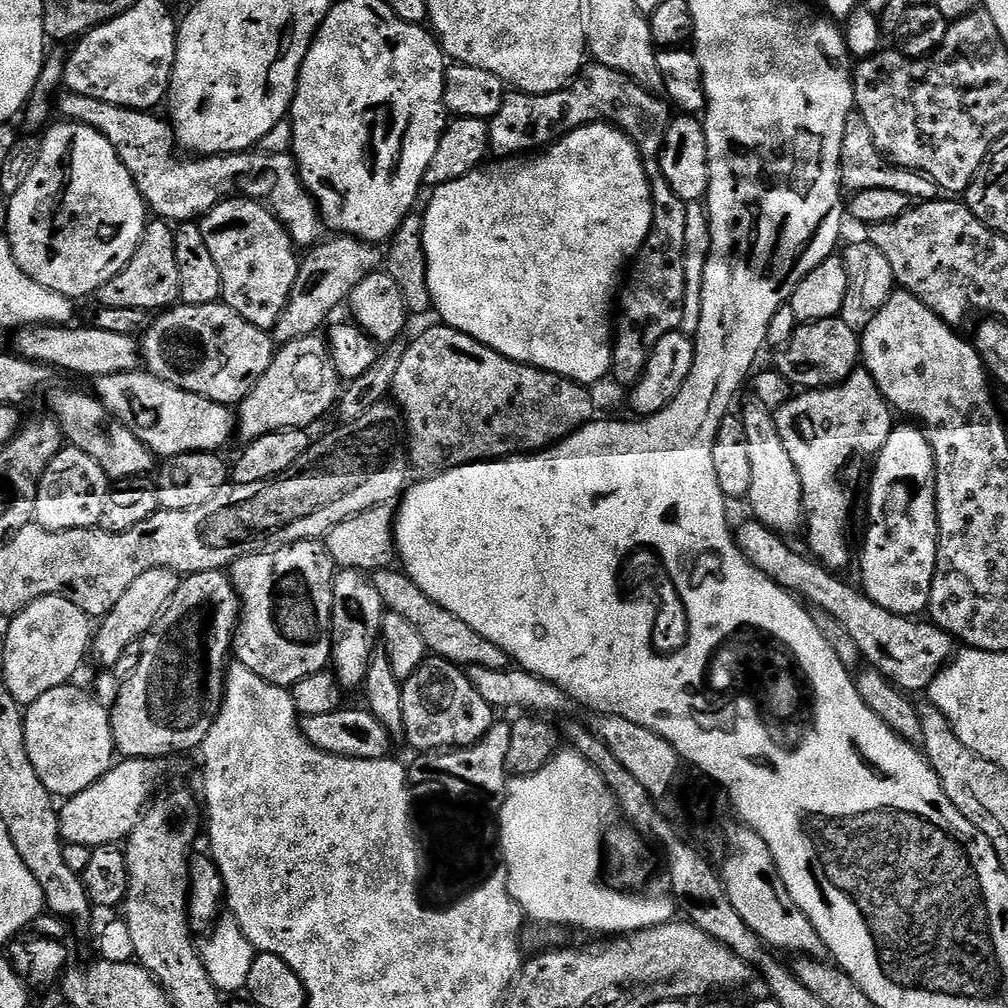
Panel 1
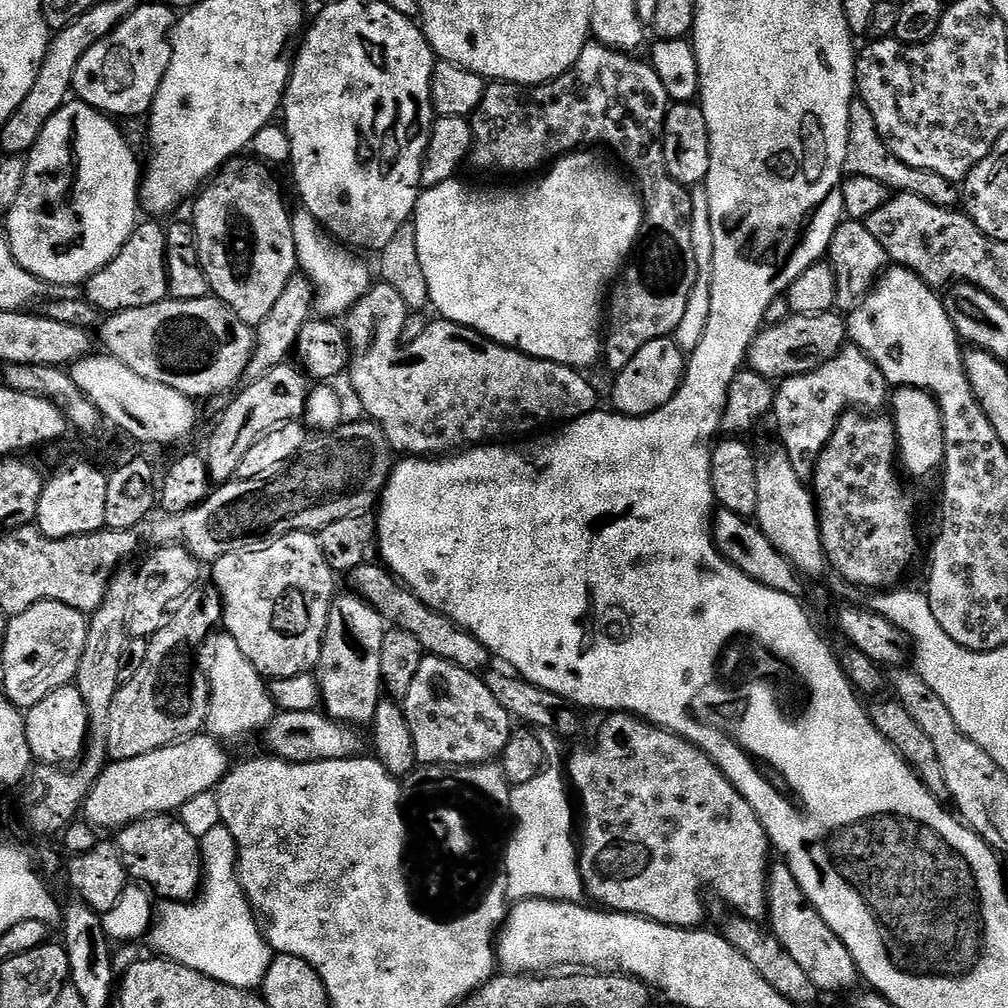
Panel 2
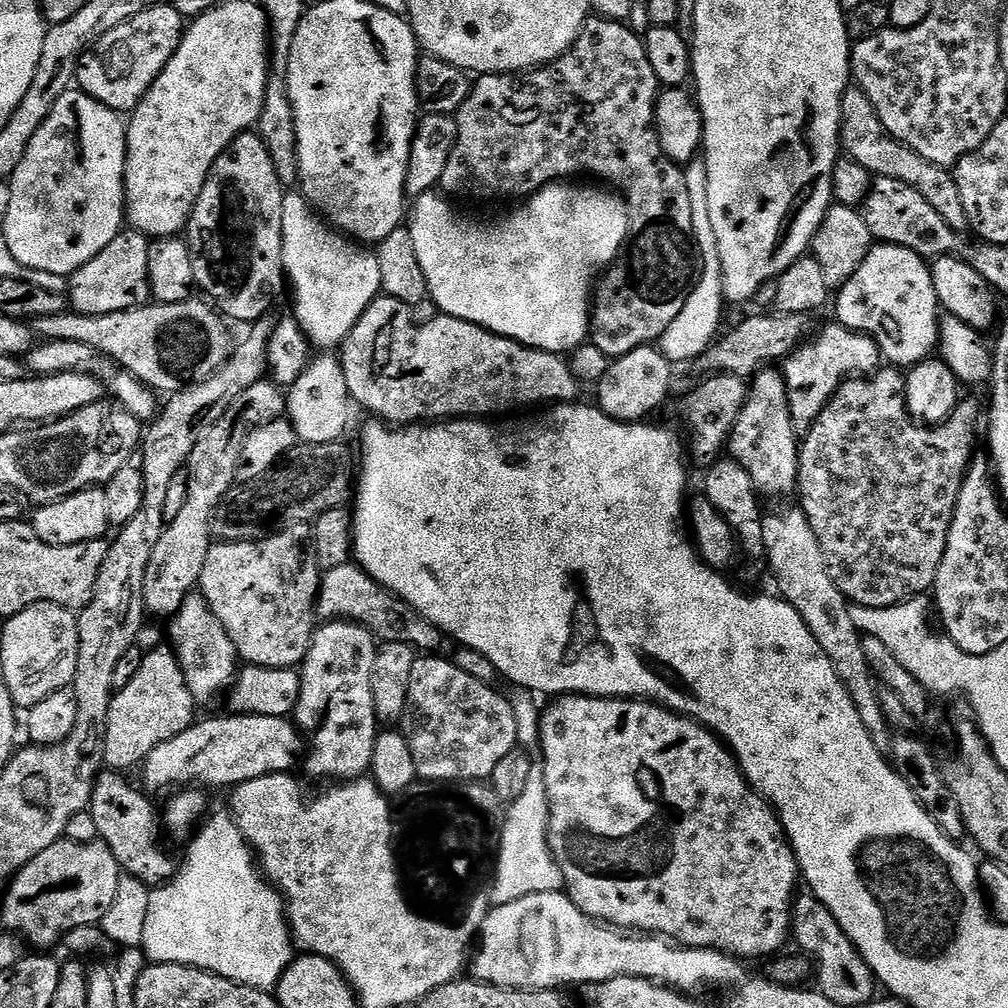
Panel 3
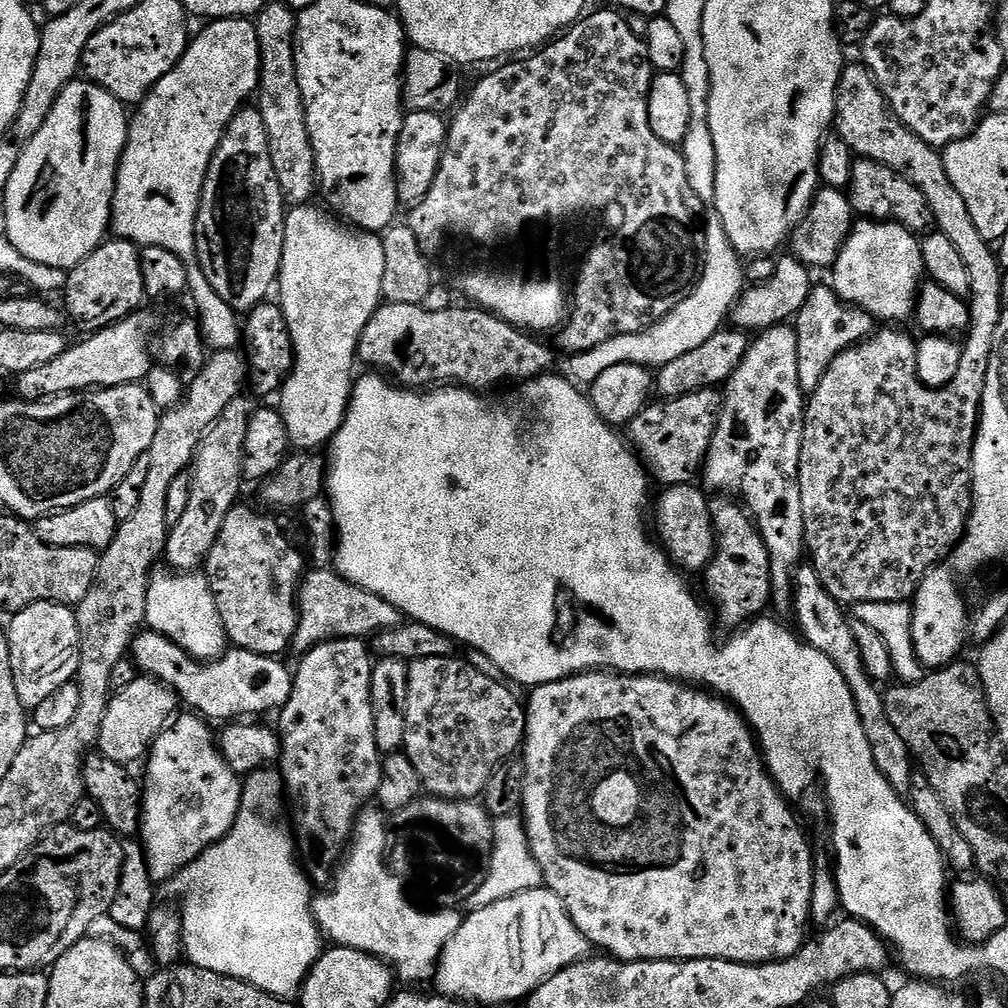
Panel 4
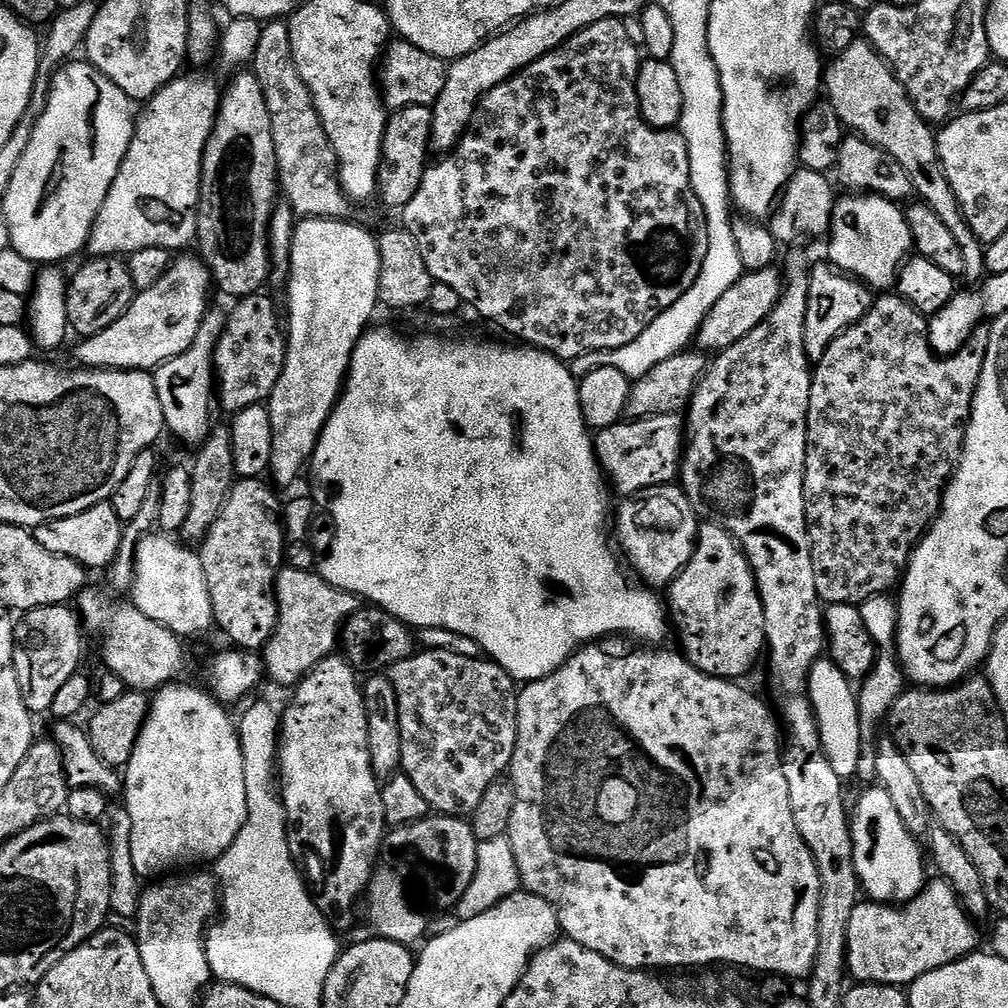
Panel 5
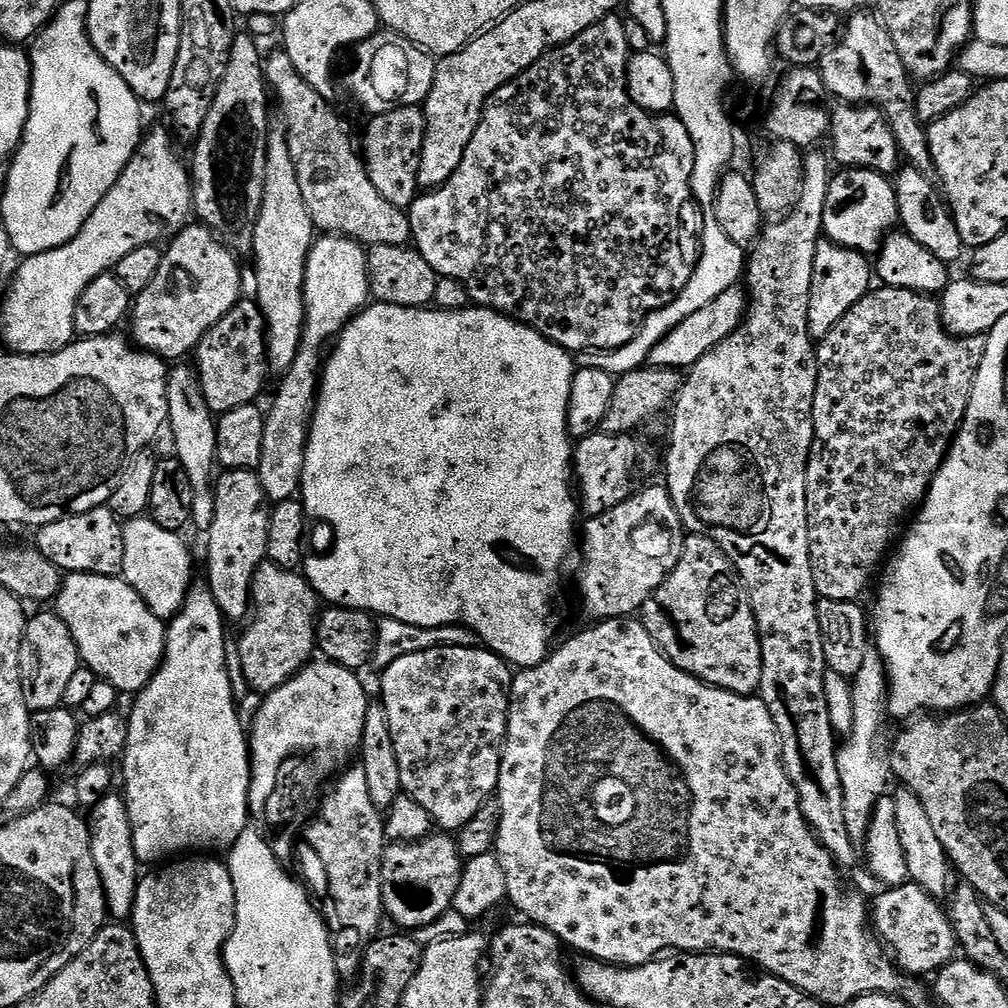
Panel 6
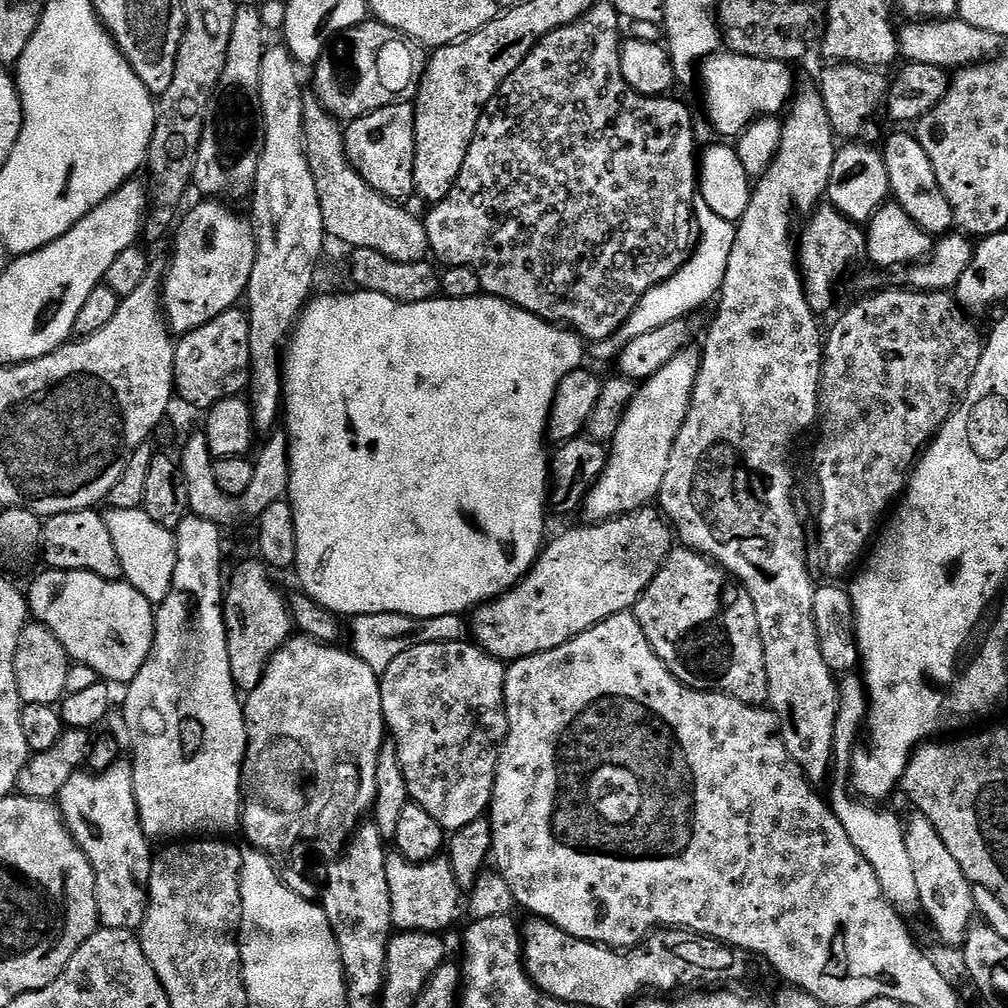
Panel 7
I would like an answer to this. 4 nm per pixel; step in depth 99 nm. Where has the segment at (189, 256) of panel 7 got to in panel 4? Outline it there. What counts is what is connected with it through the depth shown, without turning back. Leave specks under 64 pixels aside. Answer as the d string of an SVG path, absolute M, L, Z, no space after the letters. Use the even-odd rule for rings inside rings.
M148 310L133 312L124 320L111 324L100 332L91 333L81 344L73 343L54 362L46 362L46 366L37 366L35 370L26 370L26 374L15 377L14 383L21 400L47 400L50 396L61 396L67 392L87 392L93 388L113 388L123 384L138 384L148 379L148 373L153 371L154 356L148 353L148 339L157 331L156 320Z

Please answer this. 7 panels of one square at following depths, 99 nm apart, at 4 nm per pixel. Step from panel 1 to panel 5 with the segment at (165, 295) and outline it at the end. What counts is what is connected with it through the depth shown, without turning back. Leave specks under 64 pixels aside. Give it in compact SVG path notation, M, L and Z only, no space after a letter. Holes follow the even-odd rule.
M94 256L85 259L85 264L68 280L66 314L68 326L77 337L87 338L114 326L136 296L134 278L130 278L127 259L118 256Z

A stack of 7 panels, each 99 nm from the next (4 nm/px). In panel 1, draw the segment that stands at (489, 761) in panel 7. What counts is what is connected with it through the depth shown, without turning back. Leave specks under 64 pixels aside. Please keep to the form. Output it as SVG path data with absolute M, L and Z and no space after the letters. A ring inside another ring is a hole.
M428 658L412 677L403 681L402 718L404 740L417 753L443 752L454 748L474 746L490 731L494 710L474 690L467 671L448 660Z

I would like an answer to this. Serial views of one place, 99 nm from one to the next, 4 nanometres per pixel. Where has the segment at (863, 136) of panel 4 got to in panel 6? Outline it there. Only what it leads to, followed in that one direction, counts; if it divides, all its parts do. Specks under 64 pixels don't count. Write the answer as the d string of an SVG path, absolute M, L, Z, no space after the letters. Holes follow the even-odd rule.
M871 11L851 13L842 28L842 35L834 50L830 50L819 62L820 77L829 97L846 104L866 104L879 108L888 119L900 155L919 172L933 171L930 142L925 125L921 124L916 109L917 89L894 50L894 42L883 20Z

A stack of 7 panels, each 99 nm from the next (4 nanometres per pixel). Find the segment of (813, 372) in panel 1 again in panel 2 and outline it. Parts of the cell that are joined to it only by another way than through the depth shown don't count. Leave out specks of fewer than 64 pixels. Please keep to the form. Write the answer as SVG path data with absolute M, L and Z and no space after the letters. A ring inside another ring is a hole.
M839 311L798 316L791 314L776 325L761 328L748 351L747 367L767 380L779 382L818 370L845 347L848 340L846 320Z

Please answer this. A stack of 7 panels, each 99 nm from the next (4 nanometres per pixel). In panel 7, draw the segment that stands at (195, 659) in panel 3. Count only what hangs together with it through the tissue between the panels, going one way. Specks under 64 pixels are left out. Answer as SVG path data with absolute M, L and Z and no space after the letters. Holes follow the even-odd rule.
M113 508L104 516L104 521L110 530L110 538L114 538L114 550L118 550L118 562L122 562L123 579L130 586L134 586L138 594L142 594L151 604L158 606L166 598L166 594L170 594L174 582L176 537L173 529L158 526L158 522L154 522L154 518L150 518L150 514L146 514L143 508L134 510Z

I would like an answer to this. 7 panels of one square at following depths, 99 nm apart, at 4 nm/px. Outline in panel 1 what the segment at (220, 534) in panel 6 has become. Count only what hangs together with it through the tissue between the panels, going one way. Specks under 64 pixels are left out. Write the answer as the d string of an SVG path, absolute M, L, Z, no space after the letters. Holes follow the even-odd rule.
M300 540L296 544L273 548L270 552L259 552L258 554L243 556L232 563L230 575L232 577L232 585L236 587L236 593L240 596L240 626L236 629L234 637L234 656L239 664L246 666L254 674L258 674L258 678L289 690L298 682L302 682L302 678L310 678L310 674L318 674L329 667L332 658L332 607L334 606L332 578L334 565L323 543L315 540Z

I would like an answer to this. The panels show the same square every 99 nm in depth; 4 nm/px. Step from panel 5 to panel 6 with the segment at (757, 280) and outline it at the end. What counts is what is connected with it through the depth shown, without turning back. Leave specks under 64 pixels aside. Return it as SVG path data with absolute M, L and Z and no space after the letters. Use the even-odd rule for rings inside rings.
M733 286L722 290L722 294L714 298L714 302L702 306L702 310L697 310L694 314L690 314L690 318L674 326L674 330L670 330L670 334L666 334L662 342L654 346L654 350L650 350L648 364L653 368L677 370L693 368L707 352L714 350L714 346L718 346L731 332L736 331L745 311L746 292L743 287Z

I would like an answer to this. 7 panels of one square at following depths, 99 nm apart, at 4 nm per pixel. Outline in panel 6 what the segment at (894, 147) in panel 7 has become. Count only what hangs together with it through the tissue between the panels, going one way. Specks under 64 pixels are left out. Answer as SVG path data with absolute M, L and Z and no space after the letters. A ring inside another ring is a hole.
M904 166L894 177L894 187L899 227L908 232L910 238L914 238L914 242L926 246L926 250L930 250L930 254L934 254L934 258L938 258L943 264L955 265L955 260L960 255L965 255L966 249L958 234L958 226L952 217L952 209L948 207L941 189L934 183L933 177L927 172L919 172L914 167Z

